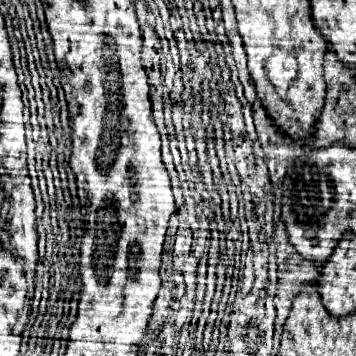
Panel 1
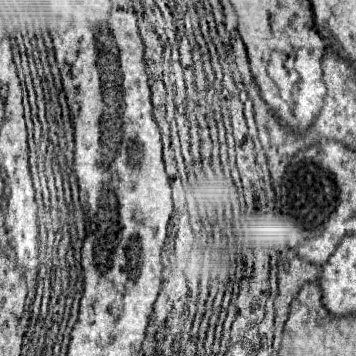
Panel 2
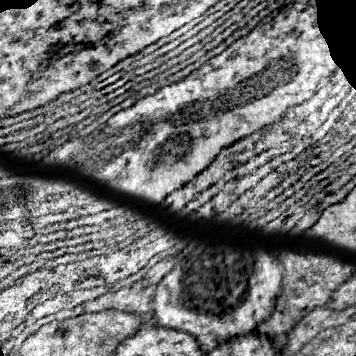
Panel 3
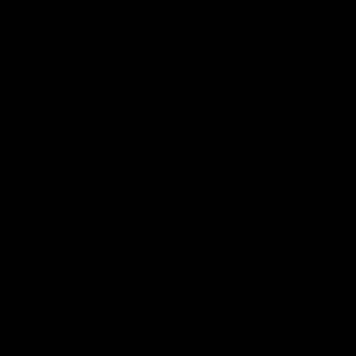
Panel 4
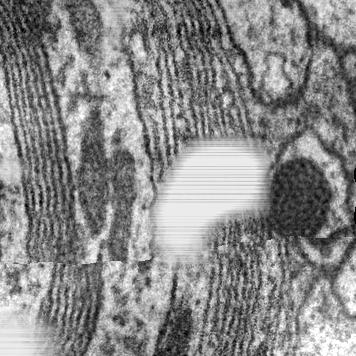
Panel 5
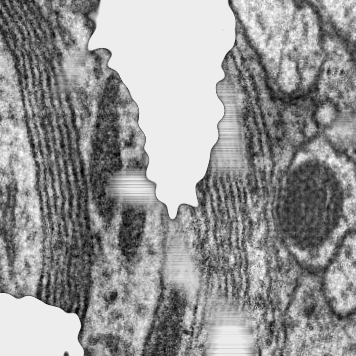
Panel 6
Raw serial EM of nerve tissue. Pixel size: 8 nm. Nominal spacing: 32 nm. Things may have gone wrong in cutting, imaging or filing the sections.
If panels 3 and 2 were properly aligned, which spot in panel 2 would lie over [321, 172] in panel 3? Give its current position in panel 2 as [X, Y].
[202, 25]

